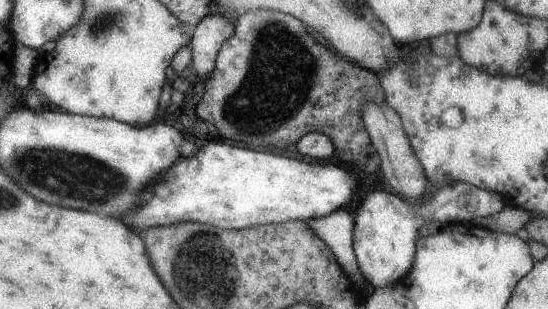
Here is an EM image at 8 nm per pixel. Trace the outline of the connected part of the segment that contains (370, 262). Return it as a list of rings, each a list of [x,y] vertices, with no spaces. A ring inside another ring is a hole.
[[[465,183],[447,184],[432,189],[429,195],[417,203],[409,203],[399,195],[375,191],[367,193],[359,201],[353,217],[351,247],[357,267],[369,283],[369,290],[385,289],[403,280],[414,265],[415,237],[419,227],[427,221],[441,223],[465,223],[479,217],[493,216],[504,206],[499,193],[475,189]]]

